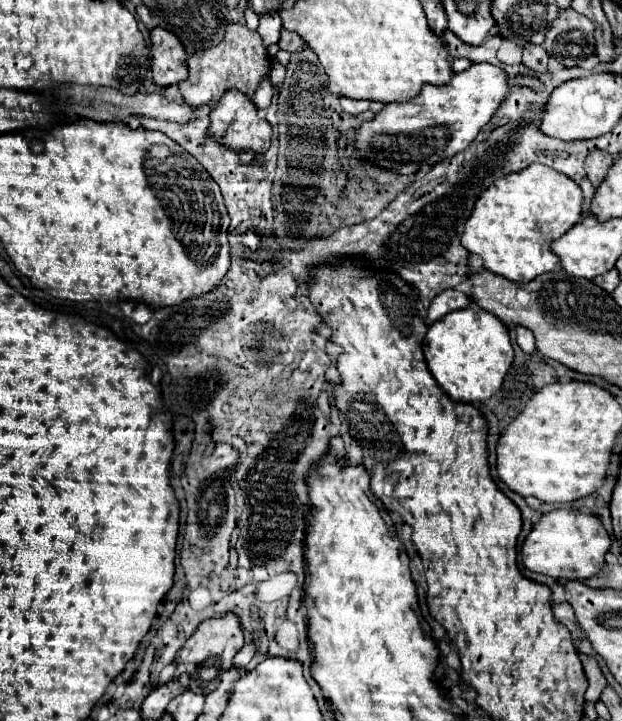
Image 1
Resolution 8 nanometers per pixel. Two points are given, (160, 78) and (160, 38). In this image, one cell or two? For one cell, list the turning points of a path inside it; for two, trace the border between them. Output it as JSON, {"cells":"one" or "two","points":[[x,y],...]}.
{"cells":"one","points":[[160,57]]}

